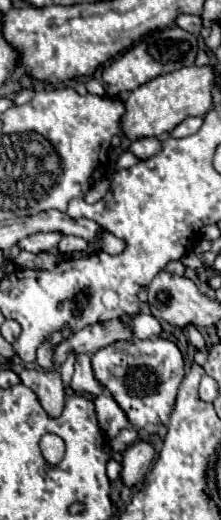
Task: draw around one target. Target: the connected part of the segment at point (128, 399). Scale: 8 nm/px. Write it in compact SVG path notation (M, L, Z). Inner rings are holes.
M168 339L116 341L92 353L92 371L98 383L126 413L130 425L146 429L148 425L166 425L174 409L178 385L184 379L184 359L176 343Z

